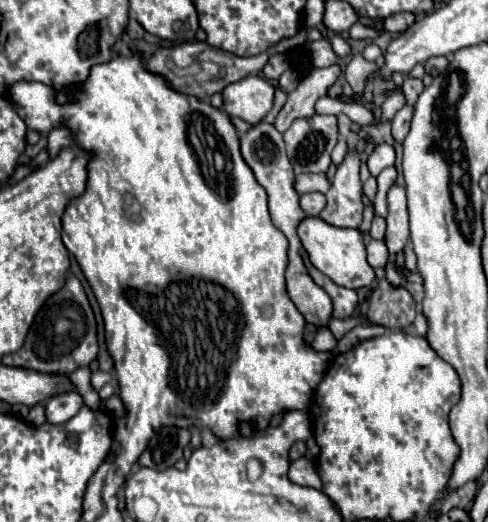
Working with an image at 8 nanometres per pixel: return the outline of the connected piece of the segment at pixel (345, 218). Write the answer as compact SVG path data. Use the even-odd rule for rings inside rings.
M349 153L339 165L333 187L325 193L327 207L319 213L319 219L333 227L359 227L363 219L363 193L359 179L361 159Z

